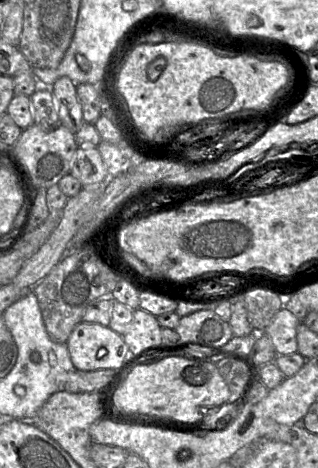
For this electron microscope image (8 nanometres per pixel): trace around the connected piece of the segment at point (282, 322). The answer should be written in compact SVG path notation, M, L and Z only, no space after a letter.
M282 307L266 327L265 333L271 338L277 355L297 351L296 330L300 320L286 307Z

